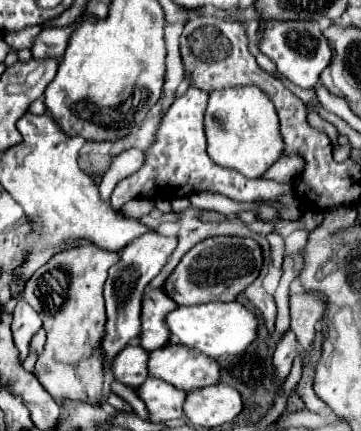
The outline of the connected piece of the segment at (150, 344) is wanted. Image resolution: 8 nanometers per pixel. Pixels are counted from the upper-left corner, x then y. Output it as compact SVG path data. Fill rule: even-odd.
M146 289L142 299L142 333L138 339L142 349L160 349L168 343L164 317L176 307L178 305L162 289Z

